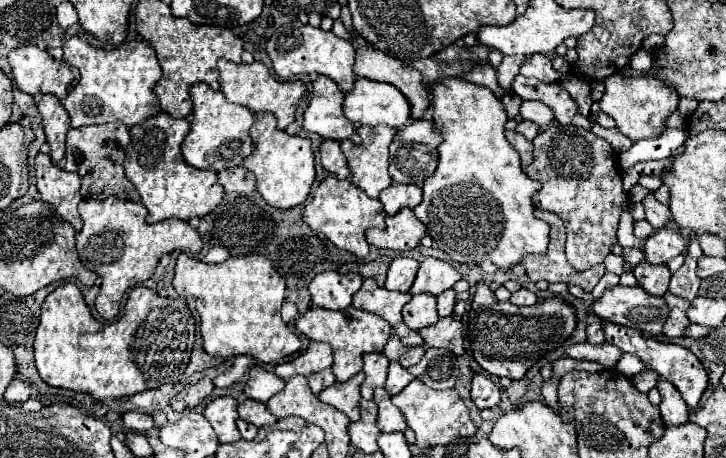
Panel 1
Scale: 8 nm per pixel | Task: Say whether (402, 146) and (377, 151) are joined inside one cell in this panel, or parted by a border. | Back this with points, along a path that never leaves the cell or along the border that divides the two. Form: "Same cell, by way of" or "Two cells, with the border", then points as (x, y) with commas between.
Two cells, with the border (392, 184), (392, 179), (388, 172), (388, 148), (389, 145), (393, 142), (393, 137), (395, 136), (396, 130)

